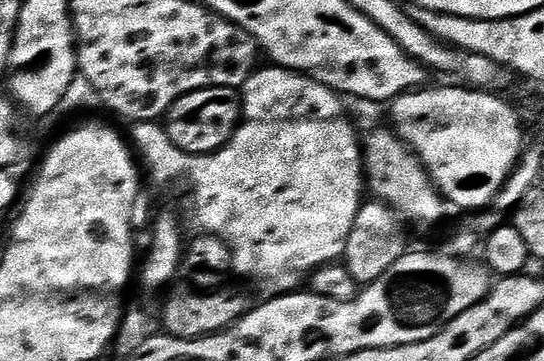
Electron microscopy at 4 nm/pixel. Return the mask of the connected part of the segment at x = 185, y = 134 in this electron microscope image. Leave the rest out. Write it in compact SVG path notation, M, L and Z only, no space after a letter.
M209 87L188 93L171 105L164 117L168 137L189 155L211 155L232 138L242 121L242 97L232 87Z

